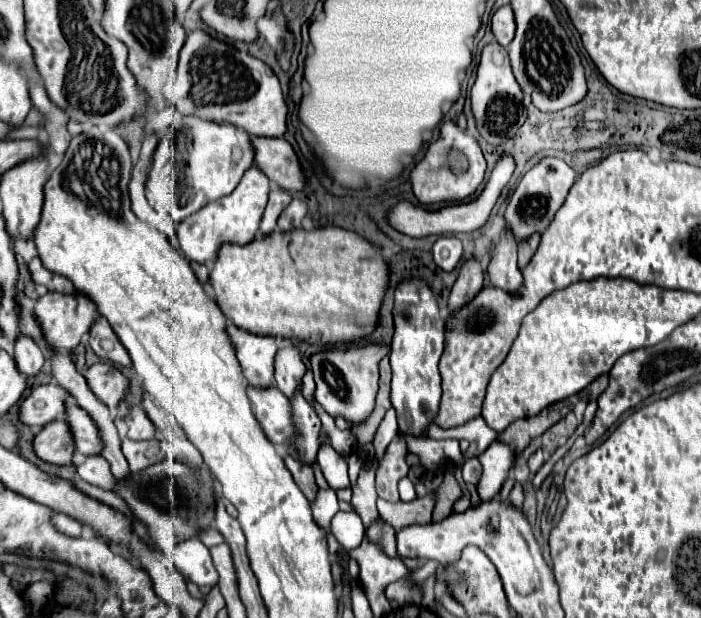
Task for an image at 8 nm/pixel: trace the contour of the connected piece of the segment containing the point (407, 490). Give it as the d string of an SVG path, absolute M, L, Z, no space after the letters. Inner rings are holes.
M402 478L402 480L398 482L398 490L400 490L400 500L402 500L402 502L412 502L412 500L418 498L418 496L416 496L416 488L412 486L410 478Z

